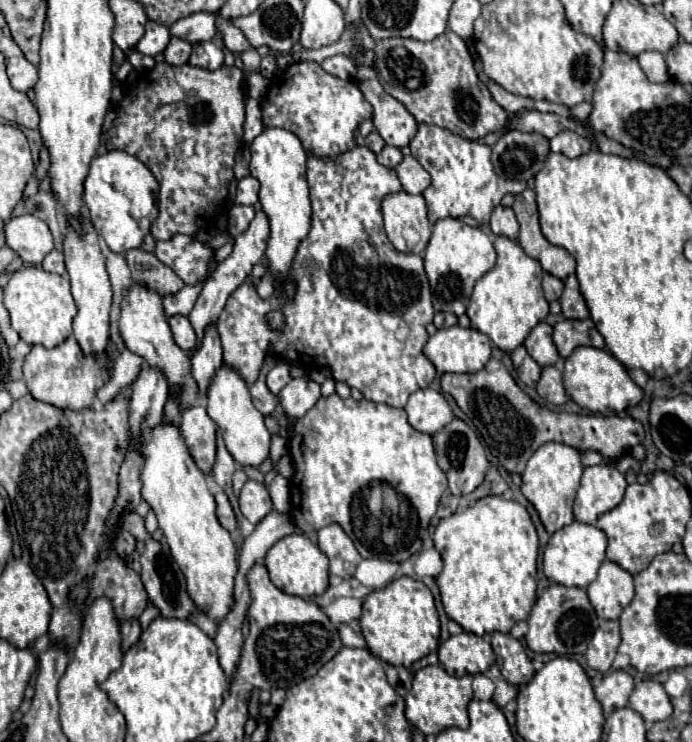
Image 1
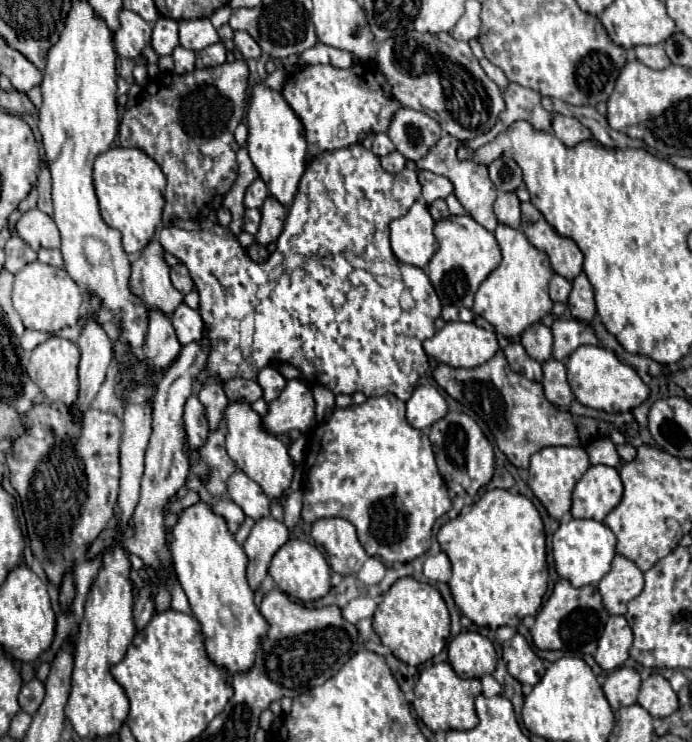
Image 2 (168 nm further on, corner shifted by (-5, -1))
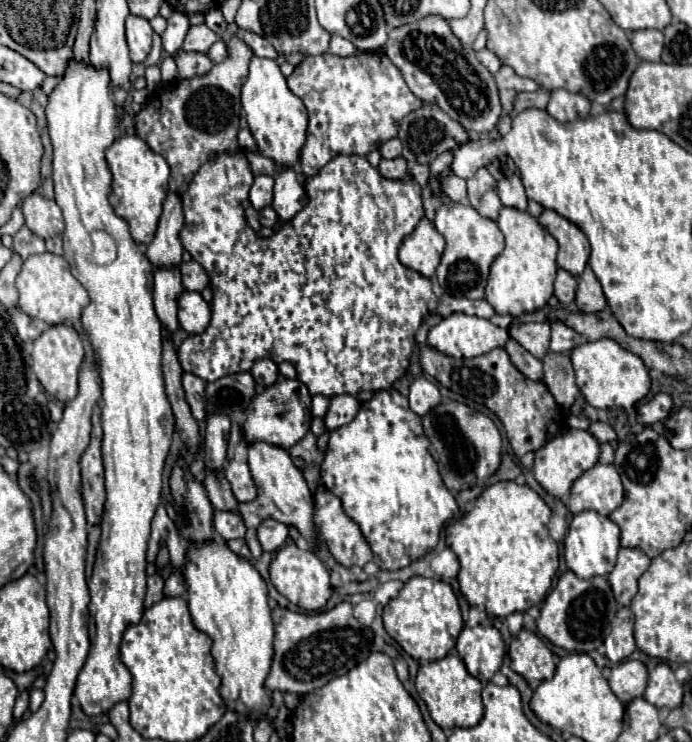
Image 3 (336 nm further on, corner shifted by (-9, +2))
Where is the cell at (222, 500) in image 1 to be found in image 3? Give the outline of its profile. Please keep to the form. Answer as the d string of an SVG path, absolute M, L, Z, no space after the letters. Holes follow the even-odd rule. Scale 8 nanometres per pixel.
M215 510L213 514L213 526L221 534L223 540L233 540L233 538L243 538L245 536L245 522L237 512L225 512L225 510Z

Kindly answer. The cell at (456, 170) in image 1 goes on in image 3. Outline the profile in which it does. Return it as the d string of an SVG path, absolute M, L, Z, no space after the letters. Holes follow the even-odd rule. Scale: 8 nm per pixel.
M481 168L475 172L473 178L467 180L467 198L469 204L485 218L497 220L497 214L501 210L501 200L497 196L497 182L487 172L487 168Z

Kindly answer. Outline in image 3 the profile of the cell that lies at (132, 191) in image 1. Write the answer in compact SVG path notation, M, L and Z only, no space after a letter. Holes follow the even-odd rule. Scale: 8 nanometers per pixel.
M121 136L107 150L105 160L113 174L111 184L111 206L119 218L129 224L131 236L137 244L149 244L155 236L157 222L163 210L163 200L167 198L167 180L169 164L163 156L151 152L139 136Z

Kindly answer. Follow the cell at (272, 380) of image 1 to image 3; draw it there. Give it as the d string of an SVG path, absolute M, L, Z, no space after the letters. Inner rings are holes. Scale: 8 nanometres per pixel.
M263 358L263 360L255 362L255 366L251 368L251 376L263 388L265 386L273 386L273 382L279 380L279 368L277 368L277 364L273 360Z

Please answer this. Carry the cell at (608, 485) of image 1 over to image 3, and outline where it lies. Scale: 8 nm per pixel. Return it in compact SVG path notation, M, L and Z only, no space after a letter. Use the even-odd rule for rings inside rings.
M595 464L579 476L569 494L571 514L595 510L609 516L623 502L623 484L613 464Z

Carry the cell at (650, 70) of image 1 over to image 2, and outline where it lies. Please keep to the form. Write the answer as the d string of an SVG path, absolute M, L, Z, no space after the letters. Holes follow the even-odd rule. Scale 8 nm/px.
M637 45L633 51L635 51L637 59L643 65L647 65L649 69L665 69L671 65L663 45Z

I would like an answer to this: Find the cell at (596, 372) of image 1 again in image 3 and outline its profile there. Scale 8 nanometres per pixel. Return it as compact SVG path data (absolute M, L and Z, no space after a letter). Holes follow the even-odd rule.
M609 338L577 346L571 352L571 362L579 390L595 408L631 408L649 394L649 374L643 360Z

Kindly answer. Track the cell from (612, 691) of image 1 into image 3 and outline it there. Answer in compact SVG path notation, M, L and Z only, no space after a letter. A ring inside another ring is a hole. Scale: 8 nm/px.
M625 660L611 668L609 686L613 694L623 702L631 702L633 698L643 696L647 686L647 668L639 660Z

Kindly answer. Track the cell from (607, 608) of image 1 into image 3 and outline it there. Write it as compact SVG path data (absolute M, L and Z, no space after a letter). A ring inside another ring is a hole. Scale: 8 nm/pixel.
M621 548L613 572L607 576L619 606L629 606L637 594L637 580L649 568L651 560L637 548Z

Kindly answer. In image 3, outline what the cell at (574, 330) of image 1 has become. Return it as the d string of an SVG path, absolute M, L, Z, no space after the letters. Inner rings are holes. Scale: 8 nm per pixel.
M563 322L551 324L551 350L553 352L571 352L583 342L581 334L577 334L573 328L565 326Z

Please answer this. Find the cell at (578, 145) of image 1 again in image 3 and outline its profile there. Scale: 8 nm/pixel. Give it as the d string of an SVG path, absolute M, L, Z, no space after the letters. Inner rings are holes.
M567 90L551 92L551 100L547 104L547 112L557 118L557 122L575 122L577 118L587 118L589 110L591 102L585 96Z

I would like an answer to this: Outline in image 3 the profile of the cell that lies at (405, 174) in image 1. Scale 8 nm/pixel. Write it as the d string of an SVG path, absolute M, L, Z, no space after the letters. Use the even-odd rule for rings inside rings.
M449 174L441 180L441 192L449 196L453 202L465 202L467 200L467 186L463 178L457 178L455 174Z

